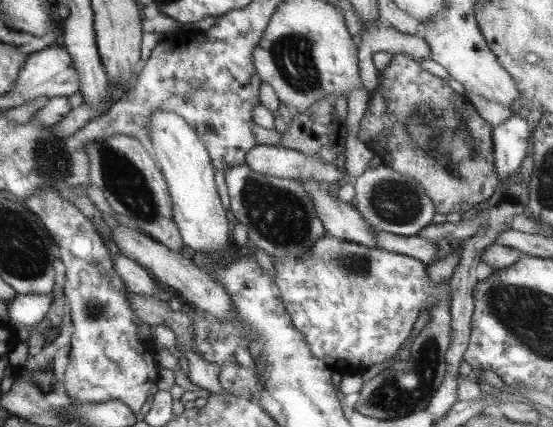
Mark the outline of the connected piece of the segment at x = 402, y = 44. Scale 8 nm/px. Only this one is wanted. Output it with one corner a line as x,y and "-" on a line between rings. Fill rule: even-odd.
379,19
373,22
361,22
361,42
357,44
357,68
362,88
373,92
379,87
380,72
375,69
371,55
375,52
389,54
405,54
416,58
429,57
429,47
425,44
422,34
411,35
401,33
386,26

